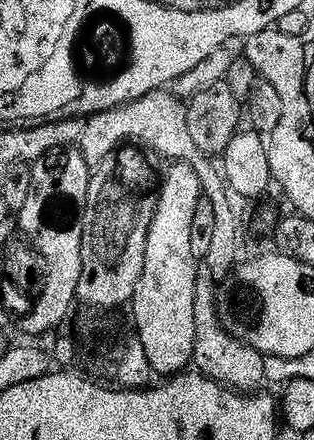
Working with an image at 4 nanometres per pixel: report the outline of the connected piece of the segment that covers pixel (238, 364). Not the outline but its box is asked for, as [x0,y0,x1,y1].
[193,268,266,393]

